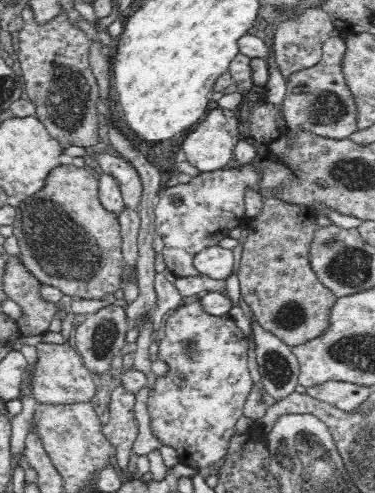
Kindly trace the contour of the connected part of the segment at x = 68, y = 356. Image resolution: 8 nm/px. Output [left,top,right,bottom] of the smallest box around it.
[33,343,96,404]

